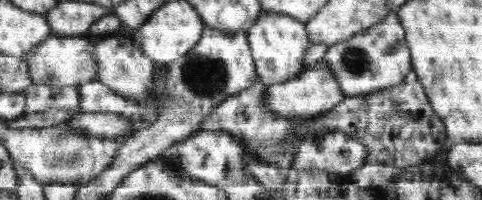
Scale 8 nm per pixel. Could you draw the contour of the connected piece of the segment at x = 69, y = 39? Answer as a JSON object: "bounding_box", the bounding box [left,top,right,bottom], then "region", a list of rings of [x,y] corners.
{"bounding_box":[24,36,97,87],"region":[[[48,36],[35,45],[24,57],[31,83],[52,87],[78,86],[97,80],[96,60],[93,56],[93,43],[82,36]]]}

